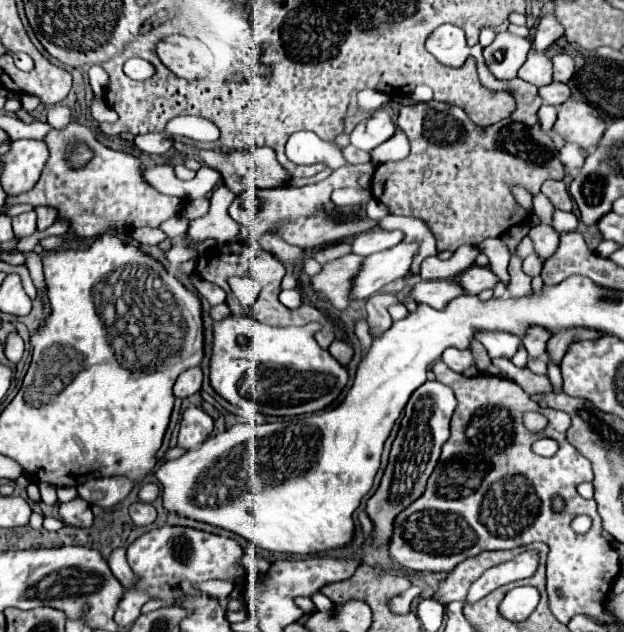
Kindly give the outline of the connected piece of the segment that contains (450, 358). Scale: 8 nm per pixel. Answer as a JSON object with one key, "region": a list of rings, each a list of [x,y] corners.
{"region":[[[448,347],[448,349],[442,353],[440,361],[446,363],[446,365],[448,365],[452,371],[456,371],[456,373],[462,373],[466,367],[474,365],[474,357],[472,357],[470,349],[460,351],[460,349],[456,349],[456,347]]]}

